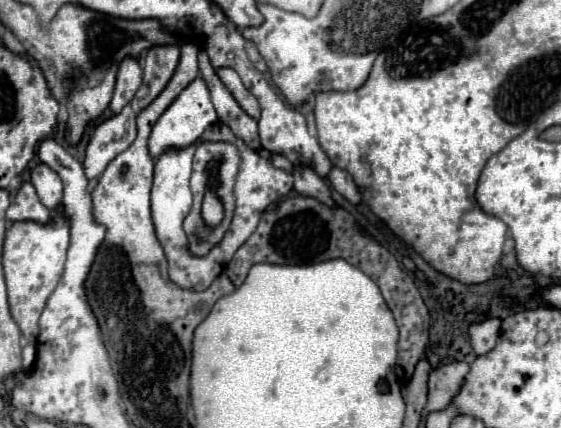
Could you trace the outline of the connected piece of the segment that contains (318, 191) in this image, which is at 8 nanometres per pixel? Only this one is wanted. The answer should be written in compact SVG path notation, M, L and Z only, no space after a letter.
M295 167L293 171L293 177L295 177L295 185L293 189L301 195L307 195L307 197L315 197L317 201L323 201L325 205L335 205L333 197L331 197L331 189L329 185L317 177L317 173L309 167Z

